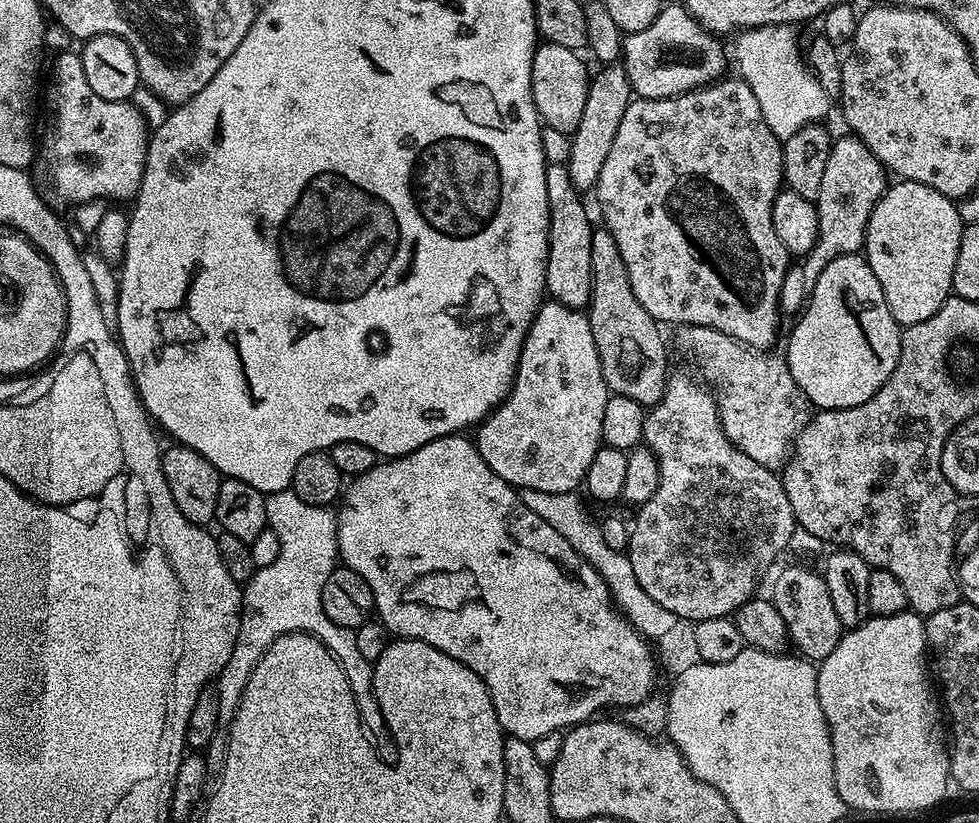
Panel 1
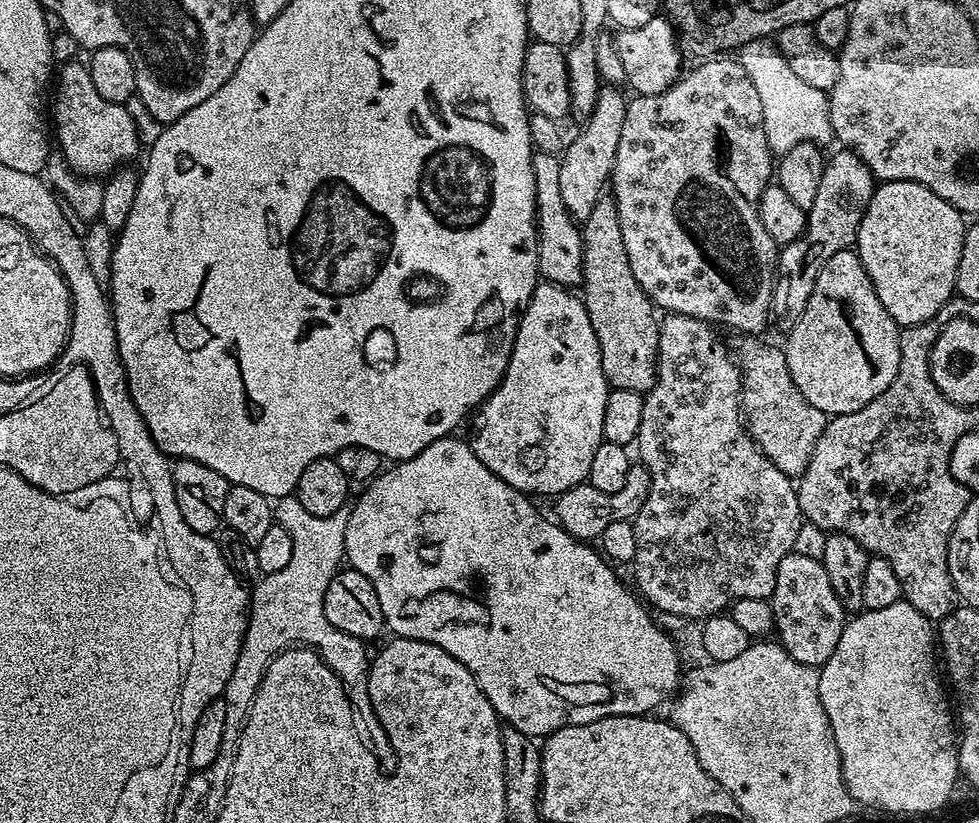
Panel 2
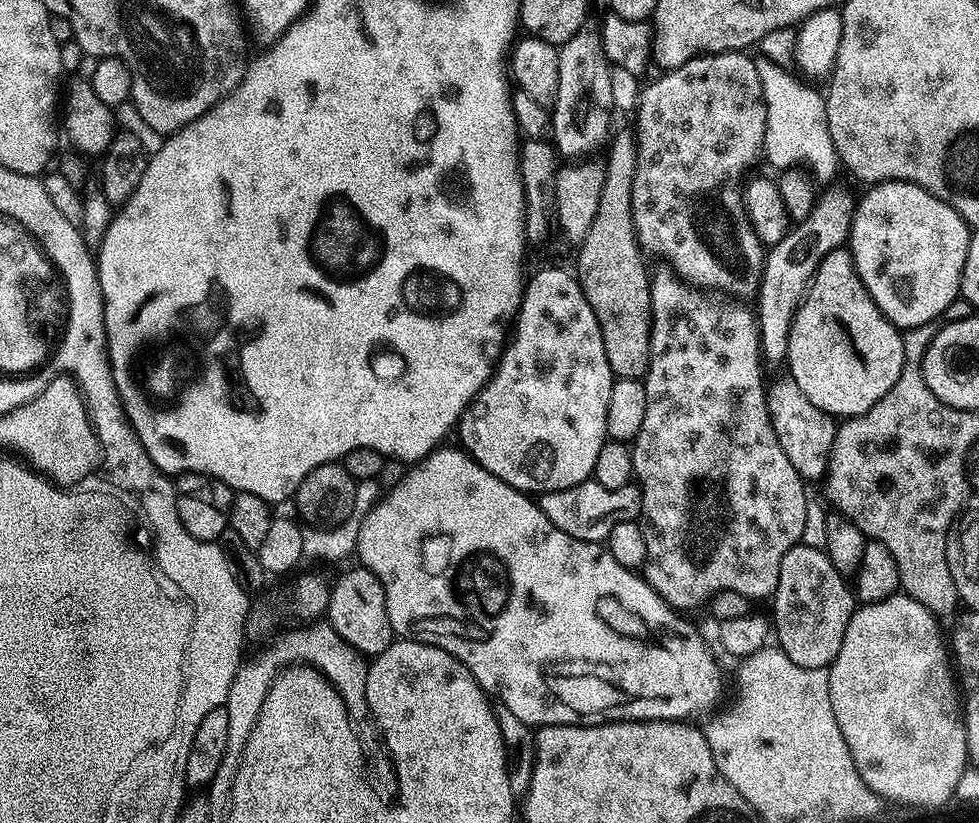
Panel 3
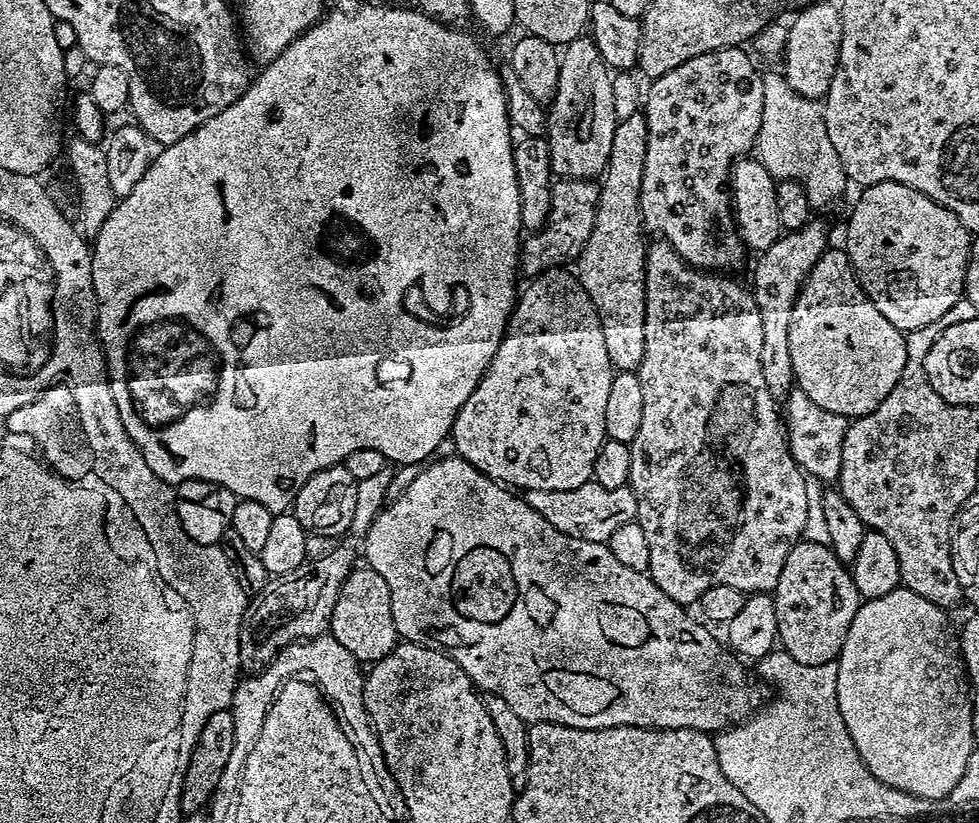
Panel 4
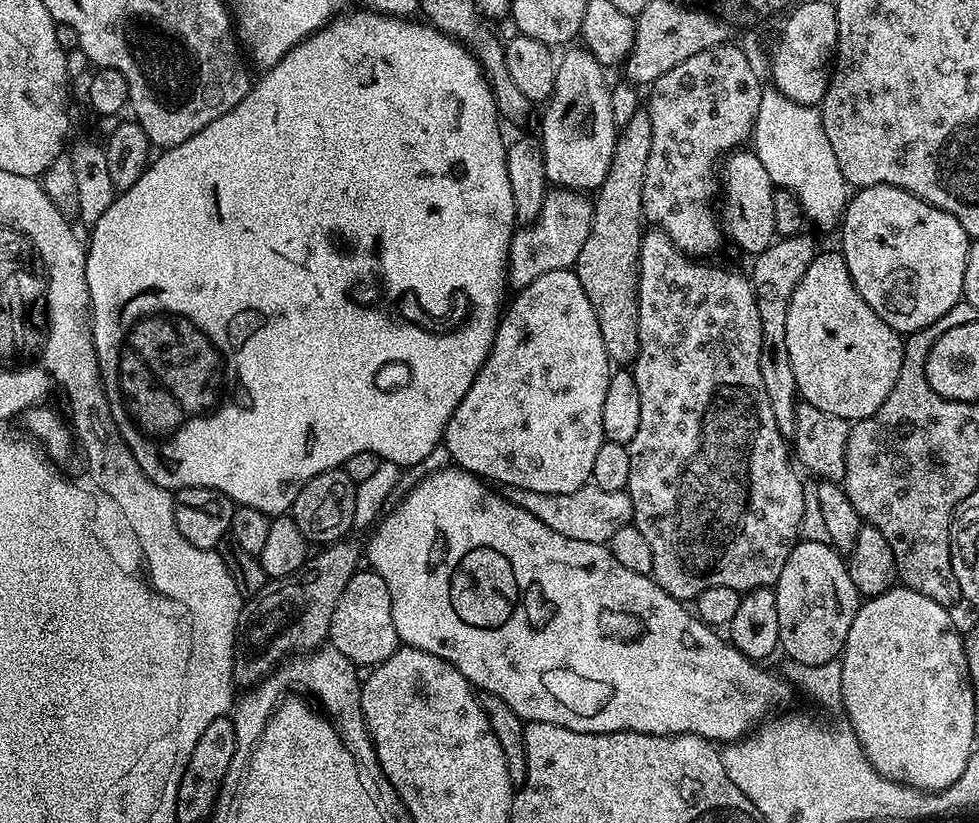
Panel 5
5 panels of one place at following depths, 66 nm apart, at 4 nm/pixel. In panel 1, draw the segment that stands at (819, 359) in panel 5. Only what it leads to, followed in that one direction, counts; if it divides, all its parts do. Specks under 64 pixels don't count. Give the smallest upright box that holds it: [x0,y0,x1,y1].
[786,252,901,409]

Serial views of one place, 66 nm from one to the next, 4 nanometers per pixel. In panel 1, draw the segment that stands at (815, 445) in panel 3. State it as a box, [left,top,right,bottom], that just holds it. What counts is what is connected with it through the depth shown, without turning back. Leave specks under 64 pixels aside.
[679,324,810,473]

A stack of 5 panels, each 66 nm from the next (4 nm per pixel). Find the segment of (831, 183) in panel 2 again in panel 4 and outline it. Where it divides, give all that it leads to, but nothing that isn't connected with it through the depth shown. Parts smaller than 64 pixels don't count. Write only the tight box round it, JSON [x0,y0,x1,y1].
[750,222,830,398]

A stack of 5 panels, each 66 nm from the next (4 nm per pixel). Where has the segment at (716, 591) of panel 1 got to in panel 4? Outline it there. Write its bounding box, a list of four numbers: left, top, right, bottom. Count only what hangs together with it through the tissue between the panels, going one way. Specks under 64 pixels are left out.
[627,242,806,606]

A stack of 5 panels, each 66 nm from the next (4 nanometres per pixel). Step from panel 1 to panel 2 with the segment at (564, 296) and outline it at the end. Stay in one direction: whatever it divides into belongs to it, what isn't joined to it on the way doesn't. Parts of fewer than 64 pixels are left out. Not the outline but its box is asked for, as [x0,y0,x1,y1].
[532,152,584,289]

